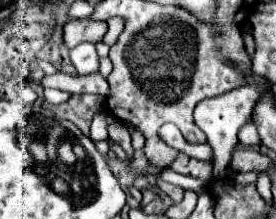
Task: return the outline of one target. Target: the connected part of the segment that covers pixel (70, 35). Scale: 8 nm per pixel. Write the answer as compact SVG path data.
M69 20L63 26L63 44L67 48L75 48L81 42L93 42L97 44L103 34L107 32L107 24L105 22L95 22L95 20Z

